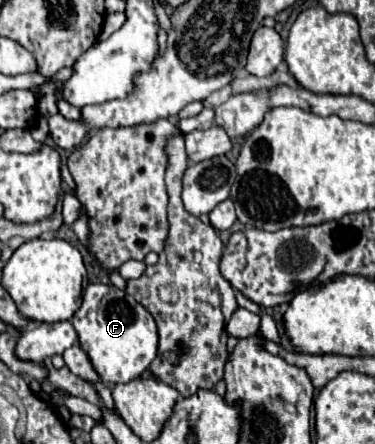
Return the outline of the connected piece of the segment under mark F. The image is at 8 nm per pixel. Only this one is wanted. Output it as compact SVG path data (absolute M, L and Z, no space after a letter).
M88 283L84 301L72 317L72 325L78 331L80 347L104 383L128 383L140 377L156 357L158 331L154 317L114 285Z

